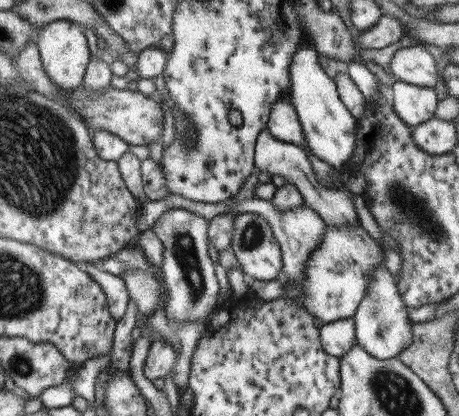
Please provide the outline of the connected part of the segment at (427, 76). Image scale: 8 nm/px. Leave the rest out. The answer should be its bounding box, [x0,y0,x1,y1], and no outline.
[389,45,439,88]

